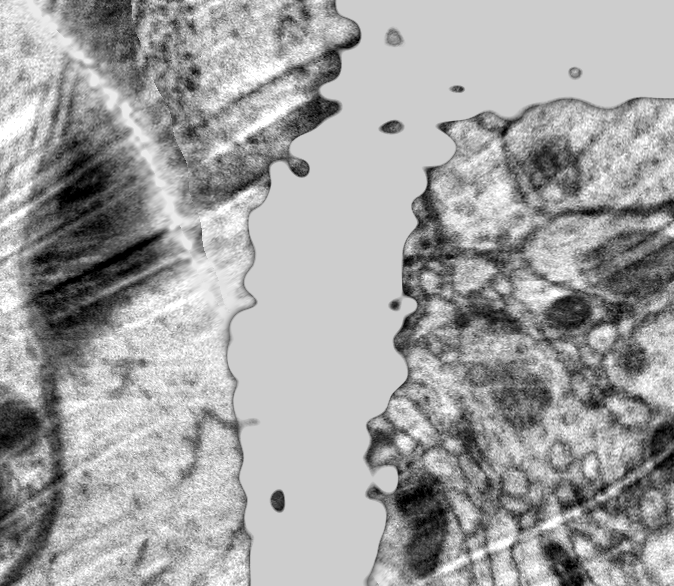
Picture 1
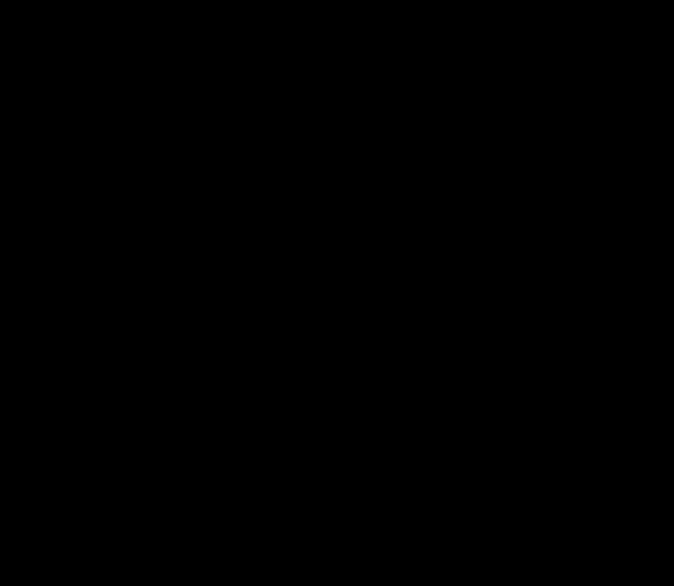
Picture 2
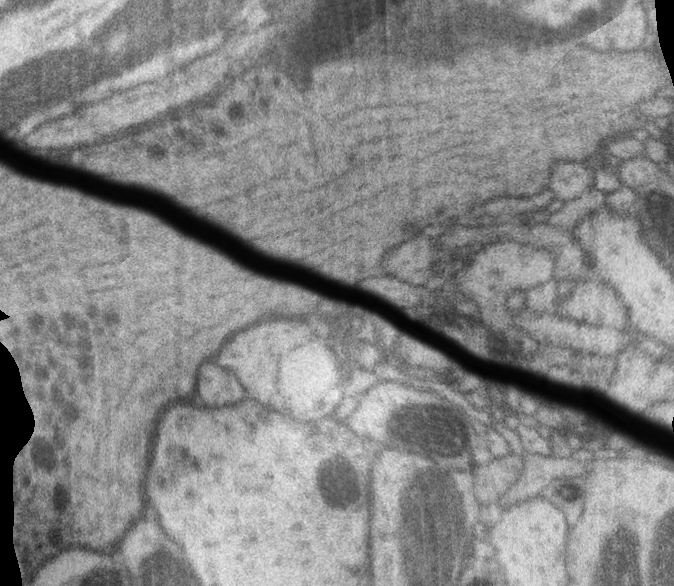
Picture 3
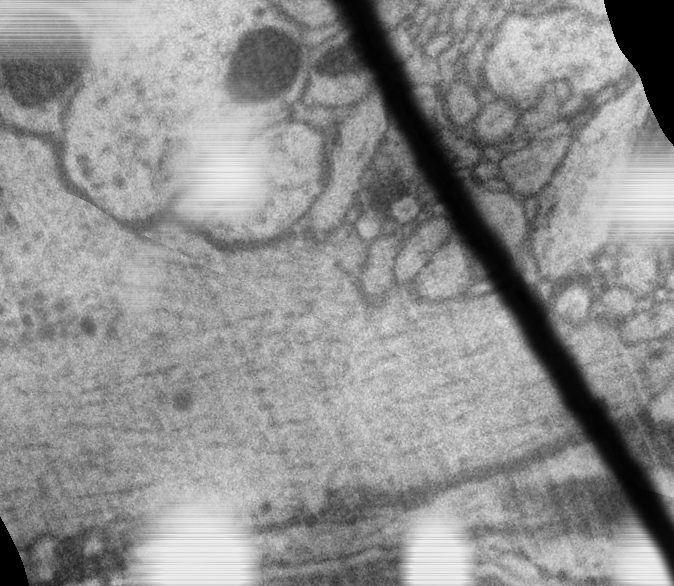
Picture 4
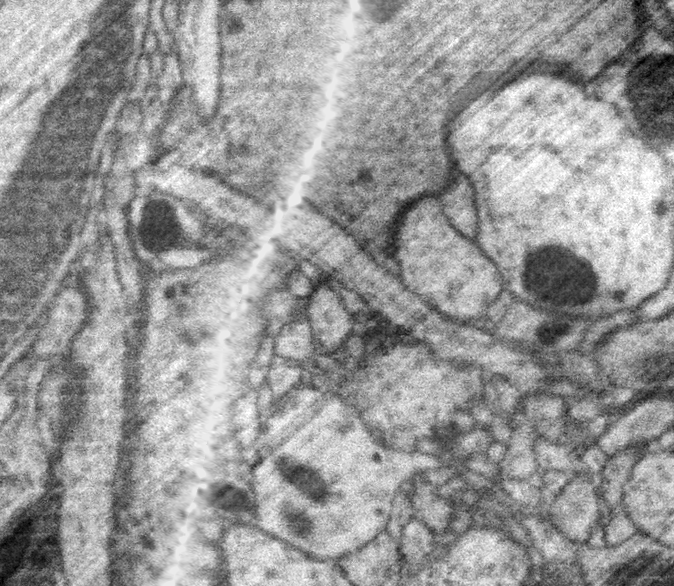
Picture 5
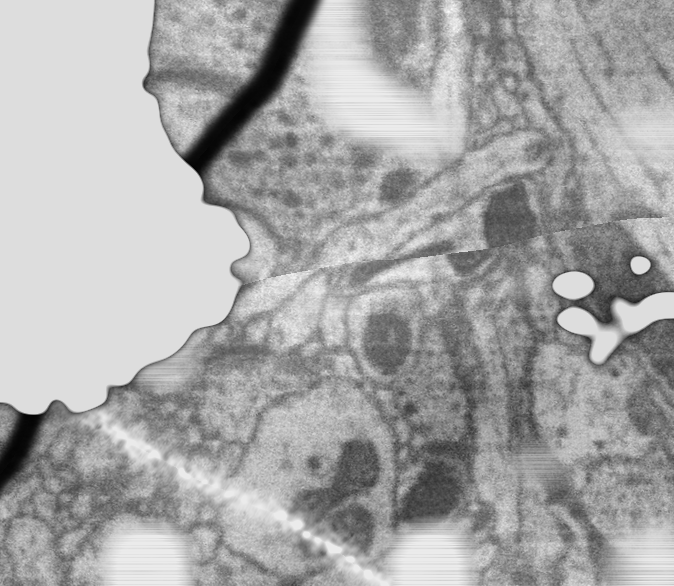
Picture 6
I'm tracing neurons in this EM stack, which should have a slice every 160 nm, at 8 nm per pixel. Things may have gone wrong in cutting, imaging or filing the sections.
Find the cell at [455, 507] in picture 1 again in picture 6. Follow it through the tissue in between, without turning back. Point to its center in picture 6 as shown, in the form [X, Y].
[228, 579]

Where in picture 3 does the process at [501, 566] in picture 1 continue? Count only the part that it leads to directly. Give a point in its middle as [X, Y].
[633, 386]

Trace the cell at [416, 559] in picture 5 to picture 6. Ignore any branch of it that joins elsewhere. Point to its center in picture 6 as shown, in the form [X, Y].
[199, 540]

